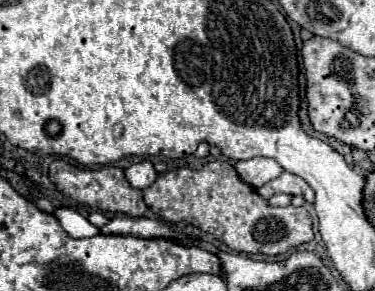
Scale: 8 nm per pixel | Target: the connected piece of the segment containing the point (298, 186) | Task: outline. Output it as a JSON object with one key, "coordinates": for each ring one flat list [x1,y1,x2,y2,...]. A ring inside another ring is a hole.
{"coordinates":[[283,173,281,177,265,183,265,185,259,189,259,193,261,193,265,199,269,199,269,197,273,197,273,195,277,195,277,193,291,193,291,195,301,195,301,197,305,197,305,201,309,201,309,203,313,201,313,189,311,189,301,177,297,177,297,175,293,175,293,173]]}

